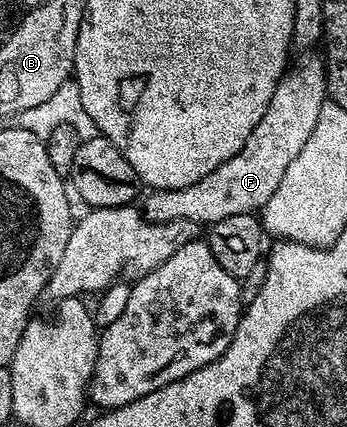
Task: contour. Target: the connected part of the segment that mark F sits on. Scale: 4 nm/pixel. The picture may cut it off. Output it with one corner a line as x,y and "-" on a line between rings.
315,54
300,55
303,57
299,64
292,63
284,72
277,82
277,90
273,90
273,98
269,98
269,110
265,110
261,122
253,126
249,142
245,142
229,162
221,162
213,174
205,174
205,178
193,182
193,186
152,191
151,197
142,201
143,216
152,224
188,220
200,226
210,226
221,218
229,218
229,214
262,210
269,198
273,198
273,190
277,190
281,178
285,178
289,162
293,162
293,158
301,154
305,142
309,142
309,134
313,134
313,126
317,126
317,114
321,114
321,106
329,100
327,65
318,55
311,55

